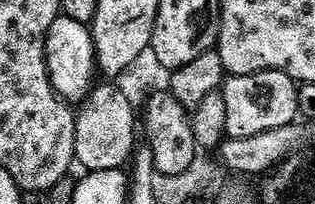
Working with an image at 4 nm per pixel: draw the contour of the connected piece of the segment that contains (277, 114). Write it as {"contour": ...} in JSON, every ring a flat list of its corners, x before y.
{"contour":[[262,71,250,75,229,76,222,86,226,103,226,131,232,139,246,139,293,124,298,117,297,82,285,73]]}

